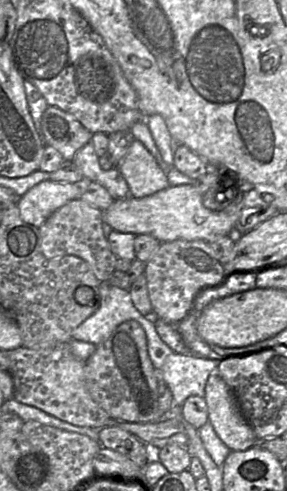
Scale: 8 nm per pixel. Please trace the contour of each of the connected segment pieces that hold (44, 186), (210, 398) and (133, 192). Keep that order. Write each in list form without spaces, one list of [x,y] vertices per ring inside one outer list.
[[[84,177],[75,183],[45,180],[36,184],[18,199],[21,219],[39,228],[54,211],[71,200],[80,199],[91,182]]]
[[[217,371],[206,382],[204,398],[208,421],[224,444],[231,451],[251,448],[257,439],[254,431],[242,415],[232,390]]]
[[[135,139],[118,169],[128,184],[129,196],[134,198],[152,195],[170,186],[156,159]]]

